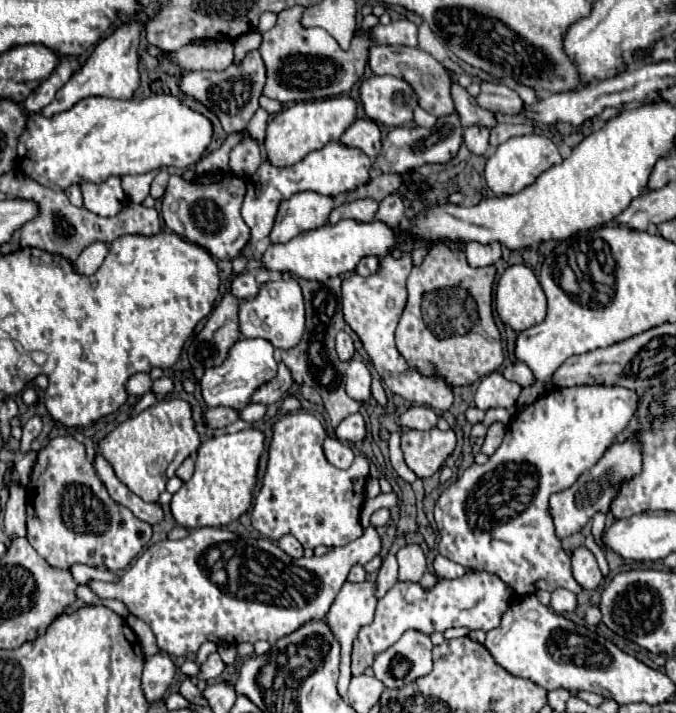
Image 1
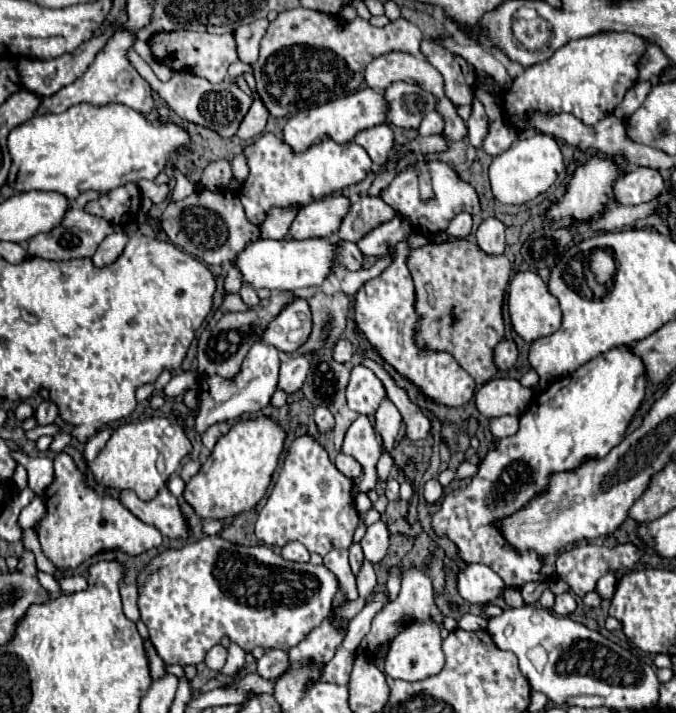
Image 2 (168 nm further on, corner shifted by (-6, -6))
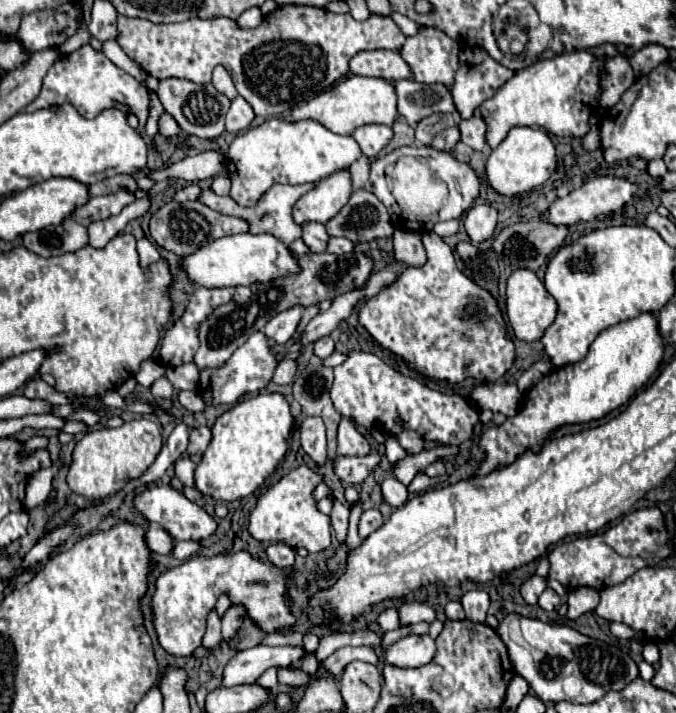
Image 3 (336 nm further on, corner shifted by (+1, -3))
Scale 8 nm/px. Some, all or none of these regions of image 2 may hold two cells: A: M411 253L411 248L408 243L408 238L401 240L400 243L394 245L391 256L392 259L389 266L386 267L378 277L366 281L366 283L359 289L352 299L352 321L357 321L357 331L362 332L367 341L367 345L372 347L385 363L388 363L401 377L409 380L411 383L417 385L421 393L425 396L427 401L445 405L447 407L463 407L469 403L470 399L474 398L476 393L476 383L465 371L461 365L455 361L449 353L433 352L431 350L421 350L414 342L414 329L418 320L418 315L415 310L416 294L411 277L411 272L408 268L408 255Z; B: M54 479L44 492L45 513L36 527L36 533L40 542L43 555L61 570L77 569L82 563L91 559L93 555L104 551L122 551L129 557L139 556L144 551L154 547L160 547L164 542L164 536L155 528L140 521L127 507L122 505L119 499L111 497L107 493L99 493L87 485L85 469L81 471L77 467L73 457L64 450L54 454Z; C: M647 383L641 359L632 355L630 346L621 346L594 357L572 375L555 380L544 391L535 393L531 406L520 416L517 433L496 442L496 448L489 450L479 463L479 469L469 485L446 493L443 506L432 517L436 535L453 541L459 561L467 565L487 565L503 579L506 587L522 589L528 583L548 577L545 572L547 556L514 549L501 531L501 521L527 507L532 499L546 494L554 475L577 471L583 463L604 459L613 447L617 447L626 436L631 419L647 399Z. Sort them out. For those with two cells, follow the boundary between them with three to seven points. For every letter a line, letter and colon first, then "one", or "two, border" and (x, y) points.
A: one
B: one
C: one

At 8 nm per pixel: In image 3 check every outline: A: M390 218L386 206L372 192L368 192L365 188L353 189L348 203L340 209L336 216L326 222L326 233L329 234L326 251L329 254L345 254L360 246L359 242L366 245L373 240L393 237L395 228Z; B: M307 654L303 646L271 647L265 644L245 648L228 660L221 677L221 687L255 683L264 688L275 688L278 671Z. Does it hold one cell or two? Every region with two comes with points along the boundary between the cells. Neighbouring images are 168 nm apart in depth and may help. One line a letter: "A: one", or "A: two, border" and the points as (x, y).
A: two, border (329, 237), (341, 236), (349, 239), (356, 247)
B: two, border (279, 668), (277, 666), (268, 667), (255, 680), (255, 683)

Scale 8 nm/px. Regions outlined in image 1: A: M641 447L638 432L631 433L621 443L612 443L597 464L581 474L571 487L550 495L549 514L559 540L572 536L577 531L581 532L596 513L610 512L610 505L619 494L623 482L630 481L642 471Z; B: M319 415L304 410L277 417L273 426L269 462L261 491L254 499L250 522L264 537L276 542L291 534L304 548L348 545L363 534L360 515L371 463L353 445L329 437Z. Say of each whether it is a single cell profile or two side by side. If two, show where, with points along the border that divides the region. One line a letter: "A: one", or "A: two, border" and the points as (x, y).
A: one
B: two, border (326, 435), (322, 448), (325, 458), (331, 464), (347, 468), (356, 453)

